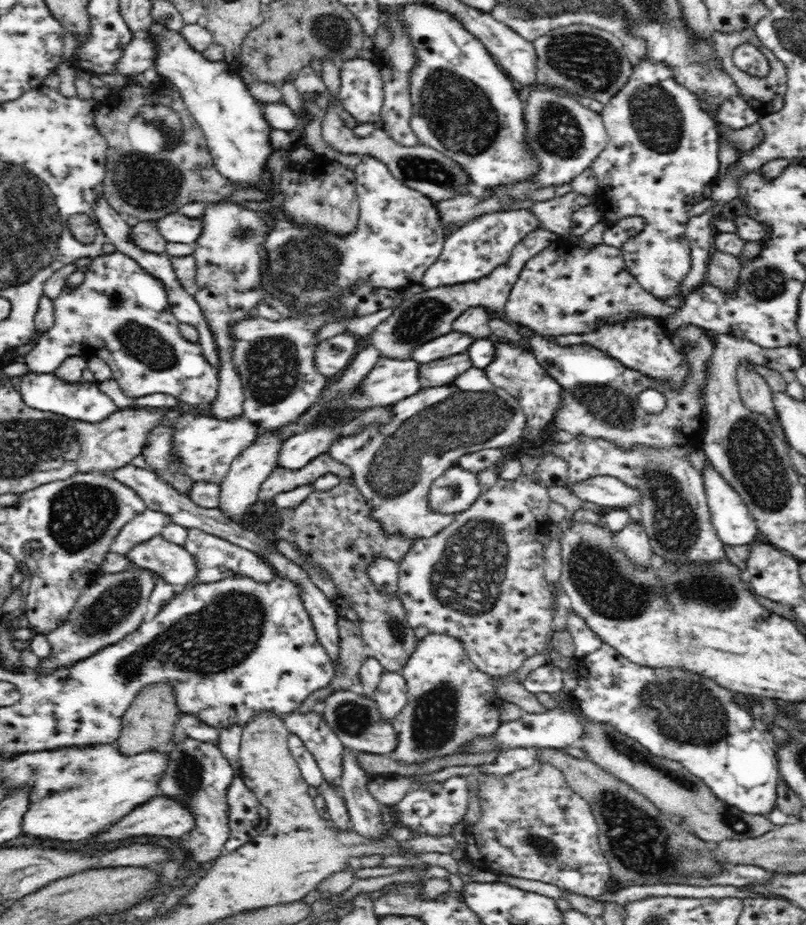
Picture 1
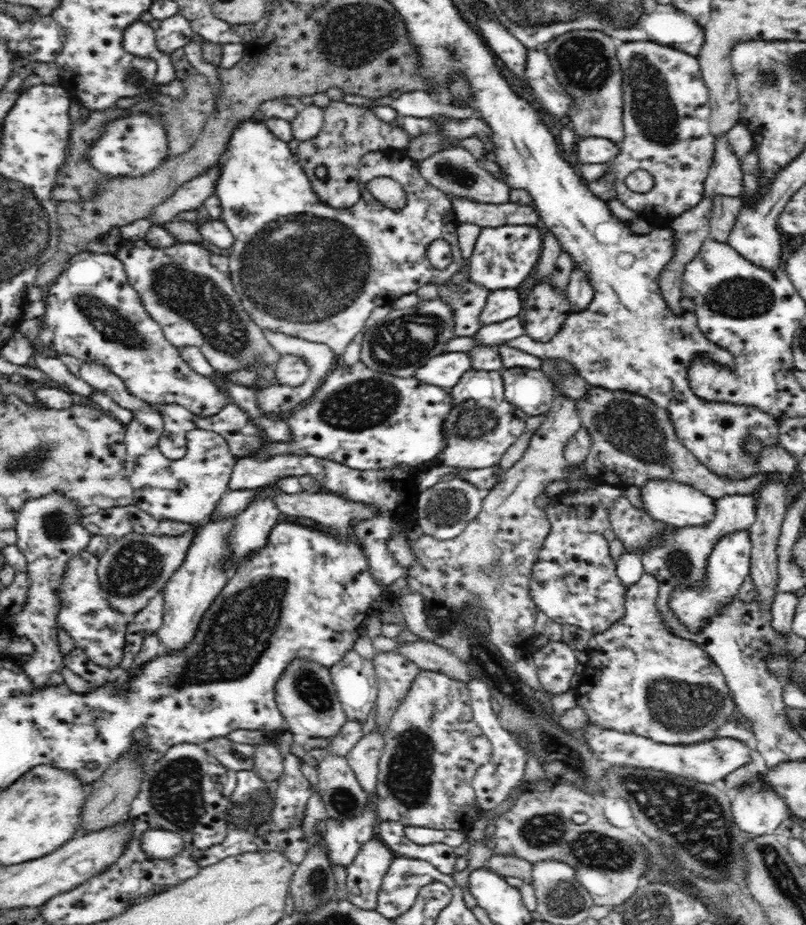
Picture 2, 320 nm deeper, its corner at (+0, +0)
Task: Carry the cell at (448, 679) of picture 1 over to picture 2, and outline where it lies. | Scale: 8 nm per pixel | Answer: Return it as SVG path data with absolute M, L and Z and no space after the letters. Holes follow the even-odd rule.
M421 670L416 680L412 683L408 694L404 697L404 700L401 700L396 712L393 712L388 730L384 734L383 747L384 750L382 750L380 758L378 758L378 774L376 776L376 788L374 788L374 808L379 822L396 821L402 823L404 826L436 828L436 830L458 830L458 832L467 835L472 824L479 819L481 812L471 784L478 768L490 762L492 743L484 735L482 729L474 722L470 691L468 691L466 683L438 671Z

